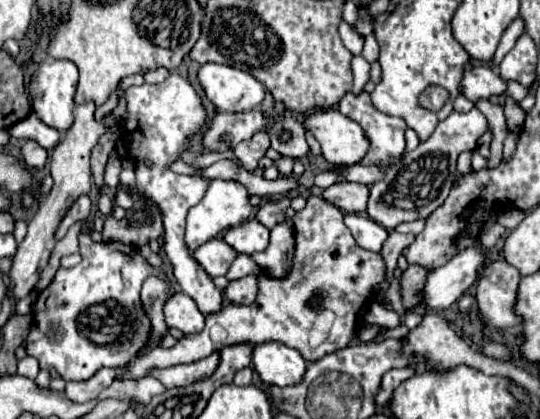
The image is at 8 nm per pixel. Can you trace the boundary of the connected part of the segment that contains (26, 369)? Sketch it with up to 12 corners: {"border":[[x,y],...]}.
{"border":[[31,356],[19,360],[17,374],[33,380],[39,362]]}

